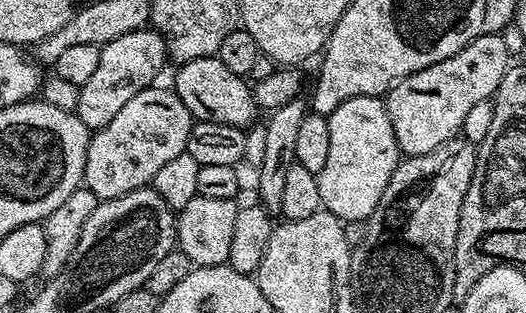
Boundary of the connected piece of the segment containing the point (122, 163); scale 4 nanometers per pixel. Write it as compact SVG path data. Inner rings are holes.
M150 87L139 91L113 116L107 127L89 138L85 160L84 188L91 190L98 202L110 201L127 191L146 188L171 159L185 152L193 116L183 107L183 99L172 88Z

